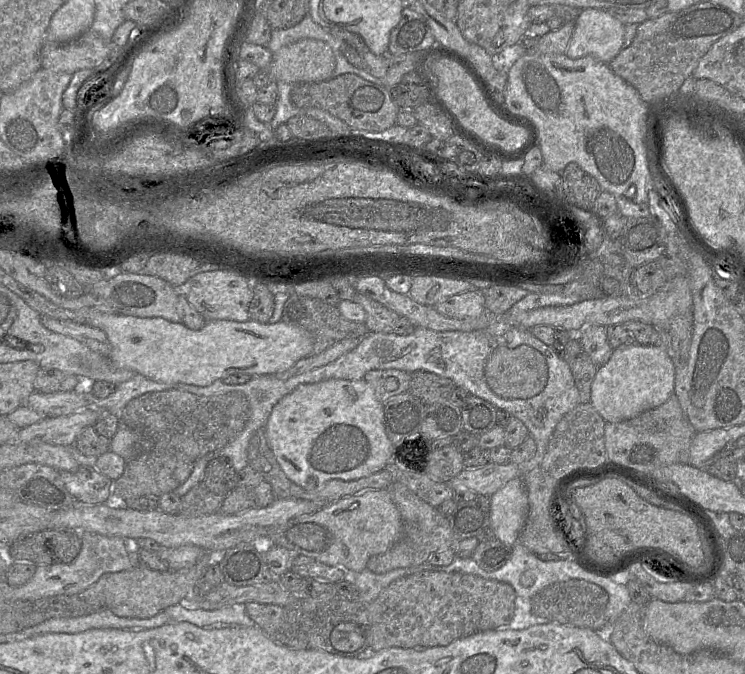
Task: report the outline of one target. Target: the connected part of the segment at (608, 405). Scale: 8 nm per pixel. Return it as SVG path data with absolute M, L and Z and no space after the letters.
M629 344L613 349L609 360L598 366L591 385L590 403L605 422L617 423L664 404L674 394L675 364L671 351L656 345Z

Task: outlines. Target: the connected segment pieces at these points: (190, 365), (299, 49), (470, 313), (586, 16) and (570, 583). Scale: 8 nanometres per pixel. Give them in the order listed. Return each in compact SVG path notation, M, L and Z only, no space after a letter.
M105 313L91 315L88 319L87 324L91 327L98 328L105 332L111 344L111 353L109 356L109 361L111 362L112 366L120 369L131 370L134 373L143 375L146 378L149 378L153 381L163 383L183 383L195 386L208 386L218 379L224 380L227 376L231 374L248 374L254 377L263 375L275 375L277 373L281 373L288 370L300 359L309 356L313 352L312 334L305 328L296 325L290 325L283 321L270 324L260 323L254 320L248 320L245 322L237 322L231 320L215 320L207 321L205 325L199 330L192 330L186 327L183 323L173 323L161 317L135 317L129 315L122 315L119 313Z
M305 38L273 53L269 65L271 81L289 84L324 82L332 78L336 60L324 41Z
M477 289L449 296L434 308L440 314L456 319L478 317L486 310L482 292Z
M582 9L575 20L565 55L571 59L592 56L608 64L622 50L624 27L606 10Z
M568 579L551 584L531 600L532 613L544 617L549 622L572 625L581 628L590 628L597 631L607 624L605 610L608 603L608 593L595 583L583 579Z

